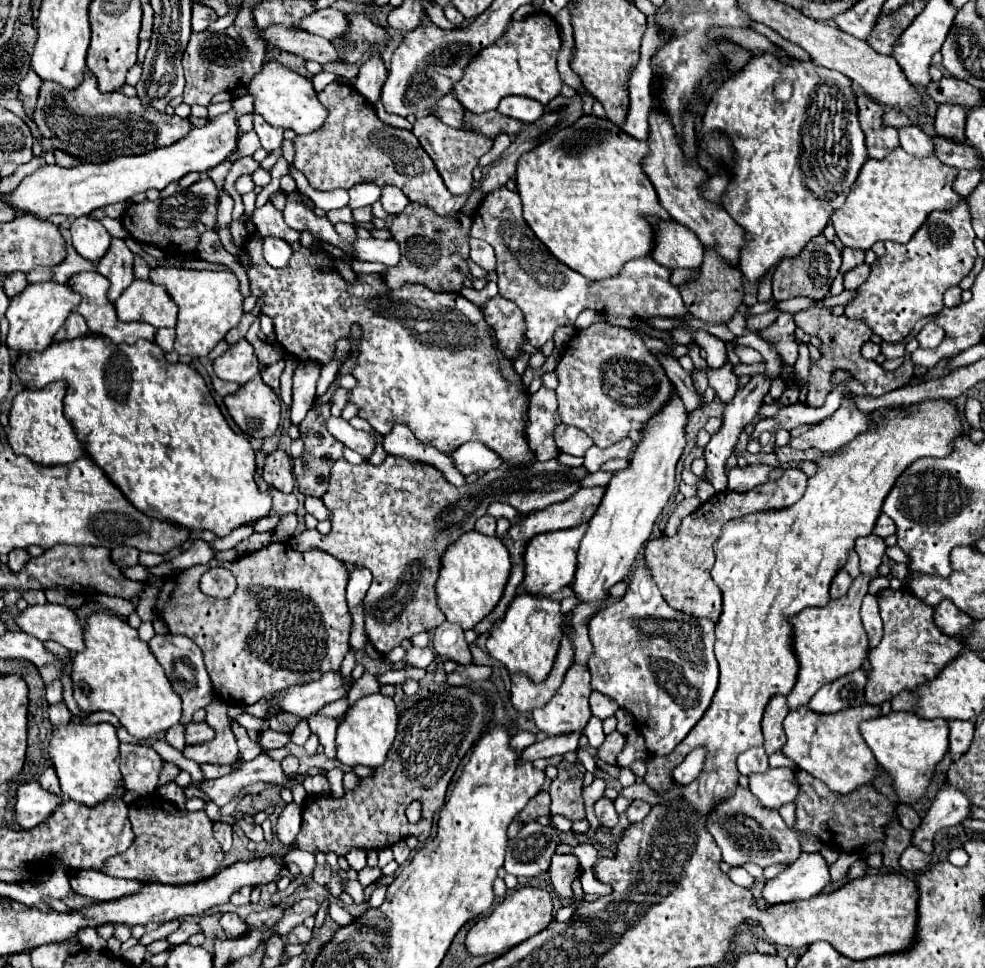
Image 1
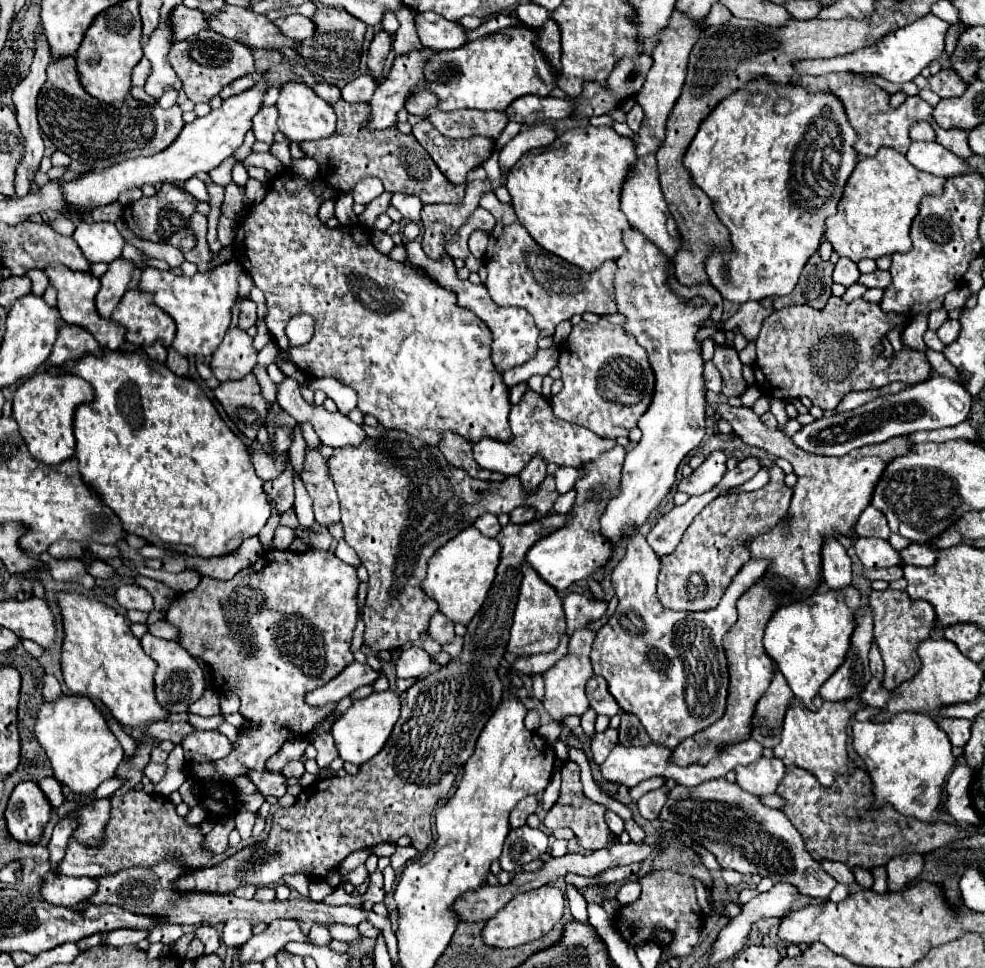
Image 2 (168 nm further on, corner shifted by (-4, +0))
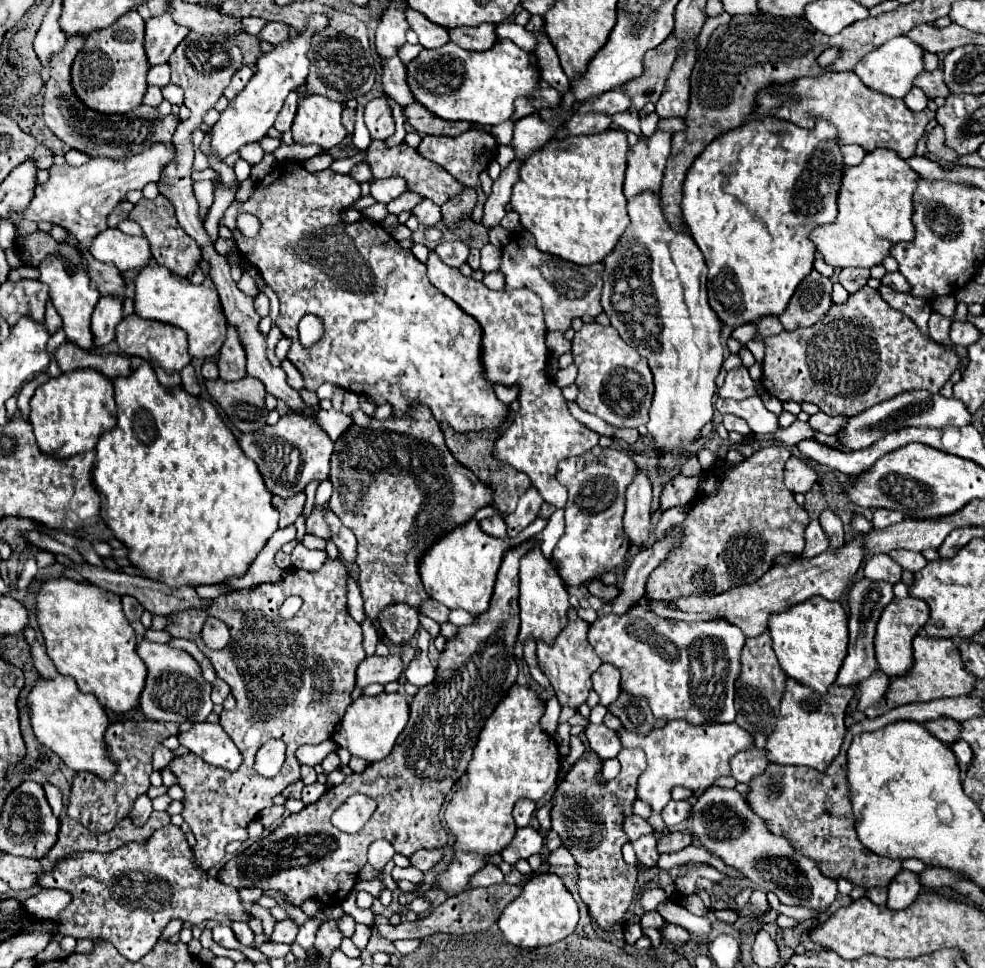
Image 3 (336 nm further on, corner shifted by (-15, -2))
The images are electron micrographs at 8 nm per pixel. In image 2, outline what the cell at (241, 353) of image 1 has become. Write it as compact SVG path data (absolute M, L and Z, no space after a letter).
M230 328L214 352L210 368L220 382L226 382L244 378L254 364L256 350L252 346L252 338L240 328Z

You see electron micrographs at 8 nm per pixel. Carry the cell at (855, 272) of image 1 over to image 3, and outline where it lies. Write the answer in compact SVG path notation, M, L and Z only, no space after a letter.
M899 272L885 274L885 276L883 276L883 280L881 280L881 284L889 286L889 288L893 288L893 290L897 290L897 292L909 292L907 280L905 280L905 278L903 278L903 274L899 274Z

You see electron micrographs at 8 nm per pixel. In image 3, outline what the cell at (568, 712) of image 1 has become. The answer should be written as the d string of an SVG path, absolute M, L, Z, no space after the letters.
M571 608L569 624L567 624L567 628L563 628L563 632L555 640L555 644L549 646L545 642L537 642L537 660L539 660L539 666L547 674L547 678L551 680L551 686L553 686L553 690L555 690L561 706L579 708L581 704L587 702L587 696L593 690L591 674L601 666L601 660L595 654L593 646L589 644L587 632L589 632L589 624L577 616L575 608Z

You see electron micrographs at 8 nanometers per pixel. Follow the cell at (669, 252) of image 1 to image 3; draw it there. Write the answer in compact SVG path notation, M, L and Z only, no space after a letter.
M655 130L653 136L647 138L647 142L637 142L631 148L631 154L627 158L627 174L625 174L625 198L631 200L639 196L643 190L659 192L663 170L667 156L671 152L671 132Z

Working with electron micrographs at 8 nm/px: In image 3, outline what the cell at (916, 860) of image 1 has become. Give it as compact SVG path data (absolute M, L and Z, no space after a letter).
M901 870L889 884L889 900L887 906L893 910L903 910L911 906L911 902L917 900L921 892L921 880L919 874L911 870Z

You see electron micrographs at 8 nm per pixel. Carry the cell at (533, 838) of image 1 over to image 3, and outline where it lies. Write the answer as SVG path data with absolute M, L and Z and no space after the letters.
M527 826L527 828L517 830L513 842L501 852L501 856L505 862L515 866L521 858L529 858L533 854L539 854L543 846L545 846L545 838L539 834L539 830Z

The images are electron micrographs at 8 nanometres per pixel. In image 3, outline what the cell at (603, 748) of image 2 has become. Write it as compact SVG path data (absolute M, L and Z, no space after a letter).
M589 724L587 730L585 730L585 734L587 734L591 750L597 752L603 760L617 758L619 750L623 748L623 744L619 742L619 734L615 730L609 730L607 726Z

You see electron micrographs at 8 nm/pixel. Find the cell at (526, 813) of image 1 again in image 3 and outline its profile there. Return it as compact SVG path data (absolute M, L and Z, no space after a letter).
M519 800L515 804L515 810L513 810L513 818L517 822L517 826L529 826L529 820L535 812L535 802L531 800Z

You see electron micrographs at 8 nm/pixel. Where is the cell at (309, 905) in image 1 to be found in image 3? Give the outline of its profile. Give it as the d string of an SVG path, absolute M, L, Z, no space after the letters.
M293 920L277 922L275 930L271 934L271 942L287 942L287 944L291 944L291 942L295 942L297 932L299 932L299 926Z

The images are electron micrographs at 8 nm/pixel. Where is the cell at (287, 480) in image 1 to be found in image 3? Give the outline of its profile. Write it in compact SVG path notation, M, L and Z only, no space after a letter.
M305 492L293 494L291 498L273 496L273 502L275 502L275 508L281 512L279 526L281 526L281 528L285 528L285 526L291 526L291 524L295 524L297 516L303 512L303 504L305 504Z

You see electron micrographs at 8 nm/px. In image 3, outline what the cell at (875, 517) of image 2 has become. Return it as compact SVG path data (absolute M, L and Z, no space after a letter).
M879 508L879 510L875 510L873 512L873 528L875 530L883 530L883 528L887 528L887 526L891 526L891 524L897 524L897 522L901 522L903 520L903 514L899 514L899 512L893 512L893 510L883 510L883 508Z

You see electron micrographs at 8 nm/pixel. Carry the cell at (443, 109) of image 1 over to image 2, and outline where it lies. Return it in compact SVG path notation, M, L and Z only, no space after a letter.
M424 90L424 92L412 92L412 96L408 96L408 104L404 104L404 110L408 114L416 114L416 116L424 118L428 108L436 108L436 106L438 106L436 96Z

